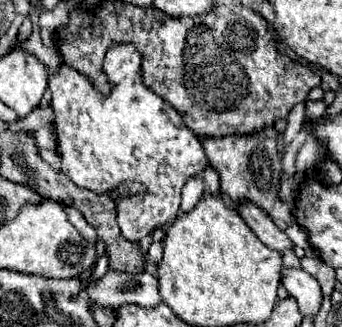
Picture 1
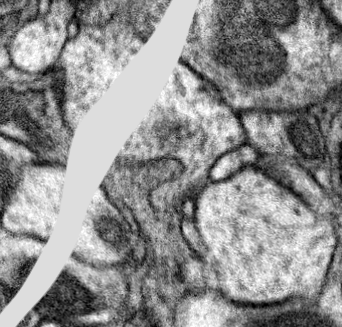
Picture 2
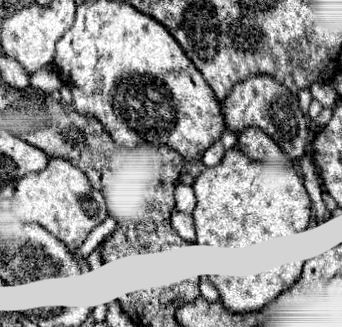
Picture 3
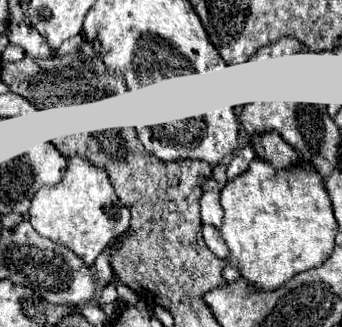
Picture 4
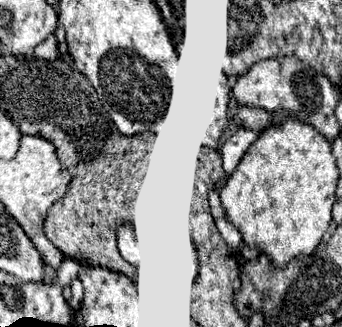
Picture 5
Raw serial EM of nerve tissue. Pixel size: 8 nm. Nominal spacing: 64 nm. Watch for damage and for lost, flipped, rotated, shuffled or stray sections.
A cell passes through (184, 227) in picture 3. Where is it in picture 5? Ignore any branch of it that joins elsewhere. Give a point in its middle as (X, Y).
(228, 231)

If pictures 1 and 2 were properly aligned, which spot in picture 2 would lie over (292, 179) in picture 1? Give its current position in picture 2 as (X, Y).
(339, 148)

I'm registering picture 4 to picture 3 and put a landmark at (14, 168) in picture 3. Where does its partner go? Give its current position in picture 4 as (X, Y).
(36, 178)

